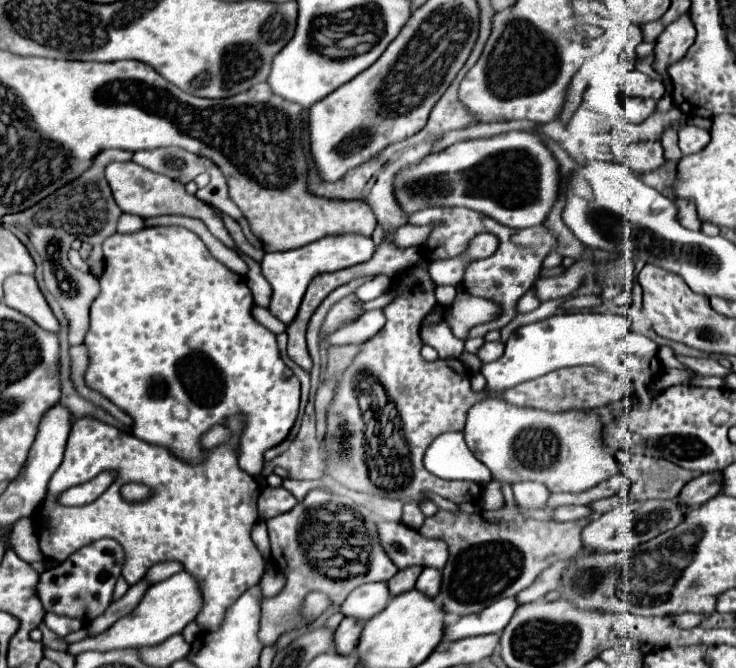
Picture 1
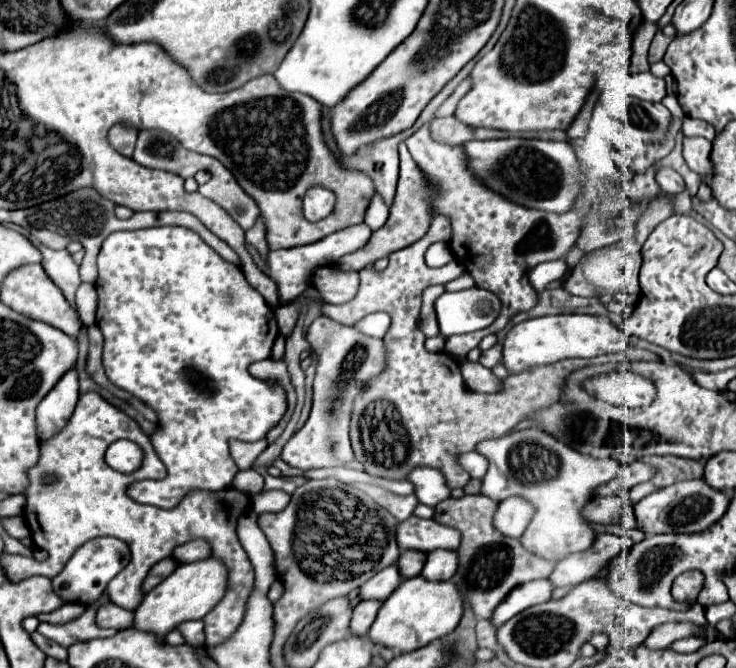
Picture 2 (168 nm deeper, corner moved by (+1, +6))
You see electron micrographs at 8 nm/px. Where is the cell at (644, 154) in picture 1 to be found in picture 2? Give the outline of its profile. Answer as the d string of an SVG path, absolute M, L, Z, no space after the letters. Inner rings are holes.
M663 168L657 172L657 182L665 194L679 194L685 188L683 176L677 174L673 168Z

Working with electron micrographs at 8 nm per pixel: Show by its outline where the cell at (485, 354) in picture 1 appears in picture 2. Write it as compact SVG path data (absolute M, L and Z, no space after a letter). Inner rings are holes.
M495 344L491 350L487 350L487 352L481 354L481 360L479 362L491 370L497 364L501 364L501 356L503 356L503 346L501 344Z

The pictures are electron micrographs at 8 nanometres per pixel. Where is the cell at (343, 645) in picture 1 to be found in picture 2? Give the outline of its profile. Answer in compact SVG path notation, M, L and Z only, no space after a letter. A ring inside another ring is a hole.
M363 600L355 606L353 618L351 618L351 632L357 636L365 636L371 628L371 624L377 618L377 612L381 608L381 602L375 600Z

